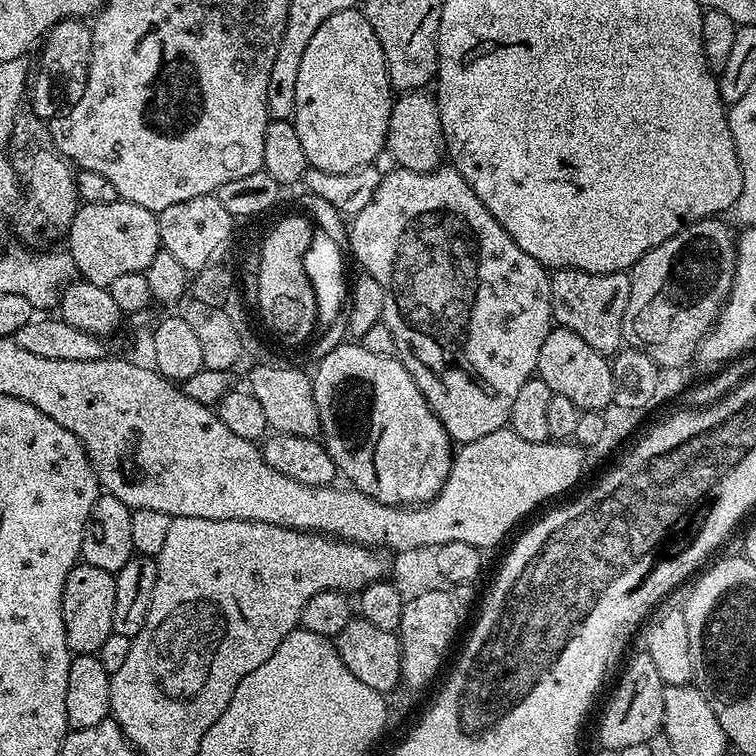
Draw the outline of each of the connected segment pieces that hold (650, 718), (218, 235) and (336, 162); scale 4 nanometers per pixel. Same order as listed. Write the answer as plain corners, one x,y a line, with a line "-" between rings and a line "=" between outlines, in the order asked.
644,650
624,668
612,697
604,704
604,713
600,716
599,747
622,749
626,746
638,746
655,741
655,736
664,726
664,690
666,685
658,676
653,659
=
215,194
174,202
174,206
166,206
166,210
158,213
156,221
161,249
170,253
190,274
200,272
216,257
216,251
233,239
234,219
=
347,8
338,14
330,14
330,18
318,26
298,65
298,87
294,93
294,102
298,139
302,142
302,150
306,150
311,167
326,170
326,174
346,174
369,167
375,161
372,159
380,151
385,151
394,89
388,77
386,58
382,54
378,34
374,34
370,22
366,22
363,11

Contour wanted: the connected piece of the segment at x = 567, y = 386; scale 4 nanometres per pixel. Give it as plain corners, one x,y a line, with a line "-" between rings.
556,326
550,334
546,334
546,342
542,342
542,350
538,353
535,375
550,386
553,394
570,398
570,402
583,411
600,412
612,404
614,378
609,357
594,350
594,346
590,346
586,338
574,334
574,330

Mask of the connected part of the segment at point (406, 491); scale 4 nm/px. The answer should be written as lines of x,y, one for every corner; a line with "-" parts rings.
359,342
352,344
340,344
337,348
332,348
320,360
316,372
311,373
312,389
314,390
314,402
318,406
320,415
320,430
322,433
322,443
332,456
332,461
336,463
336,471
341,477
345,476
347,483
358,492
364,492
370,498
380,500
383,504
394,504
397,506
415,506
423,504
432,499
444,485
444,480
450,474
450,466
454,455
453,441
448,439
448,431
442,426
442,422
434,414
432,407
426,402
422,390
414,382
414,378
404,369
396,356
383,356
382,354
370,354
370,350
363,348

